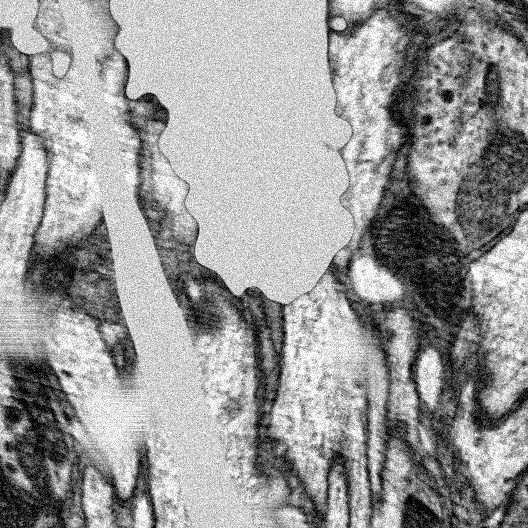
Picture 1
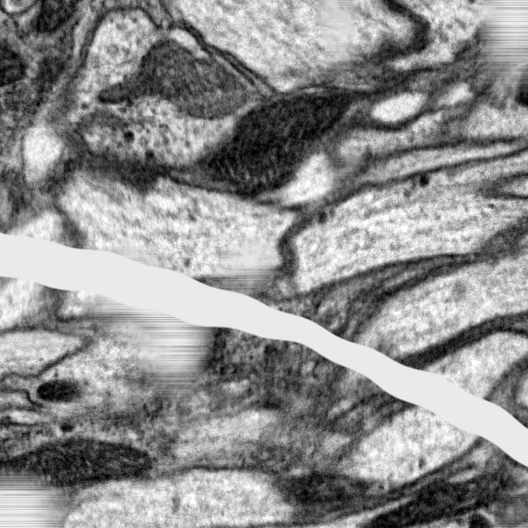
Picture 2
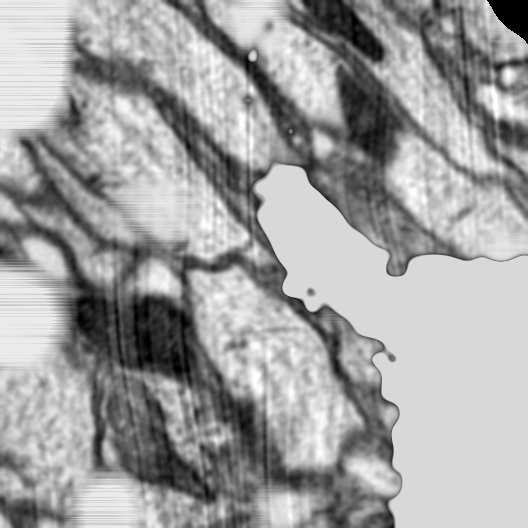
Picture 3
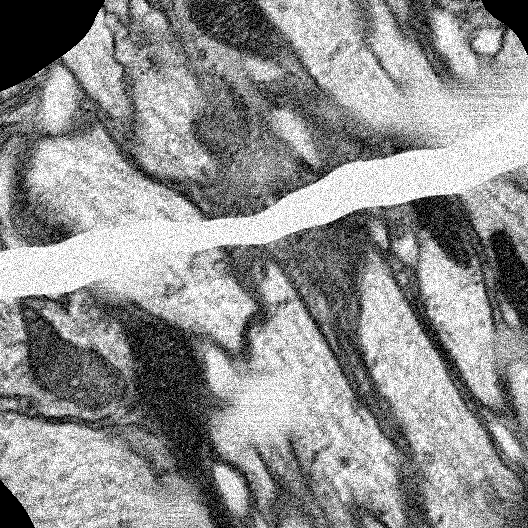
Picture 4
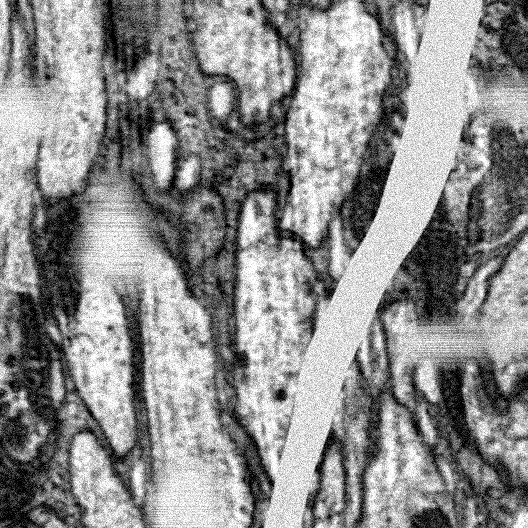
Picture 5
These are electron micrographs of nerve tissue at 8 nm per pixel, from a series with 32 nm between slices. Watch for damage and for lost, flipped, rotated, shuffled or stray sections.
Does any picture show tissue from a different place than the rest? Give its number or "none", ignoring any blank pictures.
none

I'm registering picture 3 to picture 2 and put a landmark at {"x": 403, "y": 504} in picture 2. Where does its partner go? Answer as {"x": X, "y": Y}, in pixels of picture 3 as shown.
{"x": 345, "y": 37}

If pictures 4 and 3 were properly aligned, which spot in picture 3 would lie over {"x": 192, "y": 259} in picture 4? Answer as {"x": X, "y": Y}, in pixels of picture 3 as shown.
{"x": 279, "y": 329}

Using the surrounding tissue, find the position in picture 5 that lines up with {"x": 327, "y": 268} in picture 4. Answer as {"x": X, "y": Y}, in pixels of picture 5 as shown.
{"x": 198, "y": 245}

